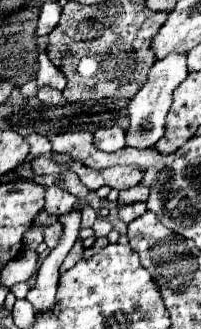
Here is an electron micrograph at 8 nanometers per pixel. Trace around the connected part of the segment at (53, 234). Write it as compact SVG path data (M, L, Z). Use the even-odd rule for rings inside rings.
M59 222L43 228L43 234L45 234L45 244L49 248L55 248L55 244L59 242L59 232L63 232L63 228L59 228Z

